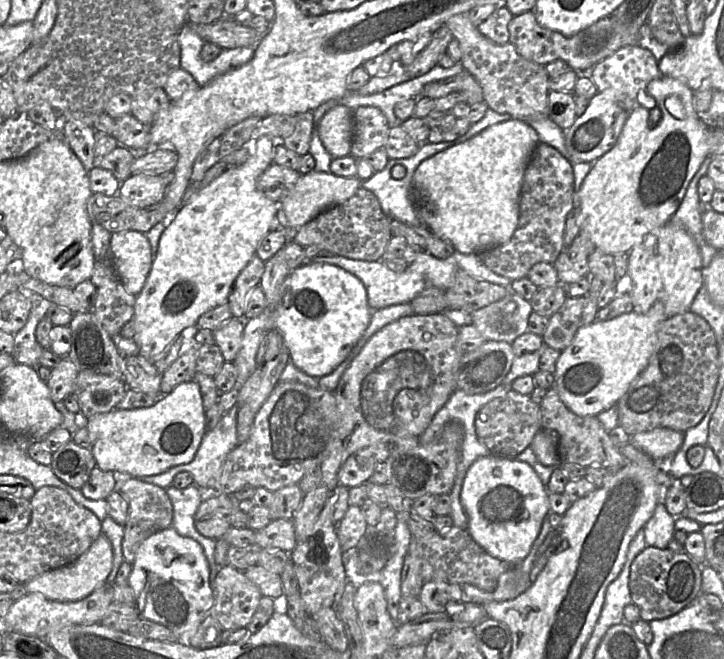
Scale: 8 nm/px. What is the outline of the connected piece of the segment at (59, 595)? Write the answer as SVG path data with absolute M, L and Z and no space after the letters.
M101 533L90 548L73 563L47 571L24 583L28 593L41 593L53 601L78 601L106 583L113 566L113 549L110 540Z

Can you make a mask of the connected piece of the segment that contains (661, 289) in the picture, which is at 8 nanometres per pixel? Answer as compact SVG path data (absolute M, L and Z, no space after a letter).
M671 221L654 229L641 244L628 252L628 269L624 282L622 285L630 292L636 312L647 313L656 301L663 302L667 318L688 312L704 284L702 258L693 237L683 227Z

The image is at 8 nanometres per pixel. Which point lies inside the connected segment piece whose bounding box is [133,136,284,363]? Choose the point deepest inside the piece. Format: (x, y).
(213, 237)

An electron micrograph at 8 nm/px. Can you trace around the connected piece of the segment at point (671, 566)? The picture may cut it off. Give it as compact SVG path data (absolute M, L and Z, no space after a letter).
M647 546L631 564L629 590L640 619L646 622L671 617L688 606L701 593L701 565L686 553Z

